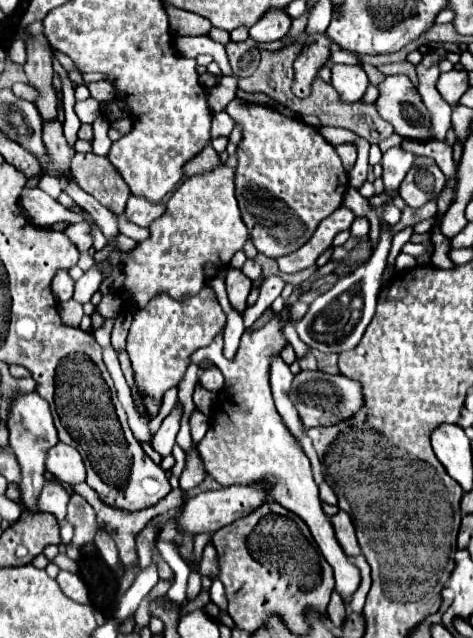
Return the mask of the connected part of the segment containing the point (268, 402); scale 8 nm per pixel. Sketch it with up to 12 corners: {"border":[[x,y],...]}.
{"border":[[280,313],[218,367],[198,445],[224,487],[260,479],[310,527],[348,605],[360,571],[322,511],[310,459],[276,415]]}

